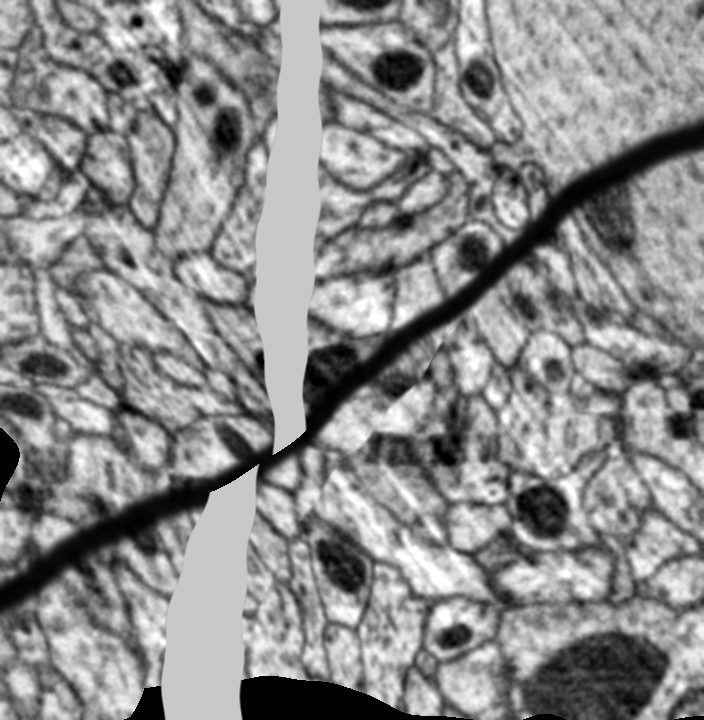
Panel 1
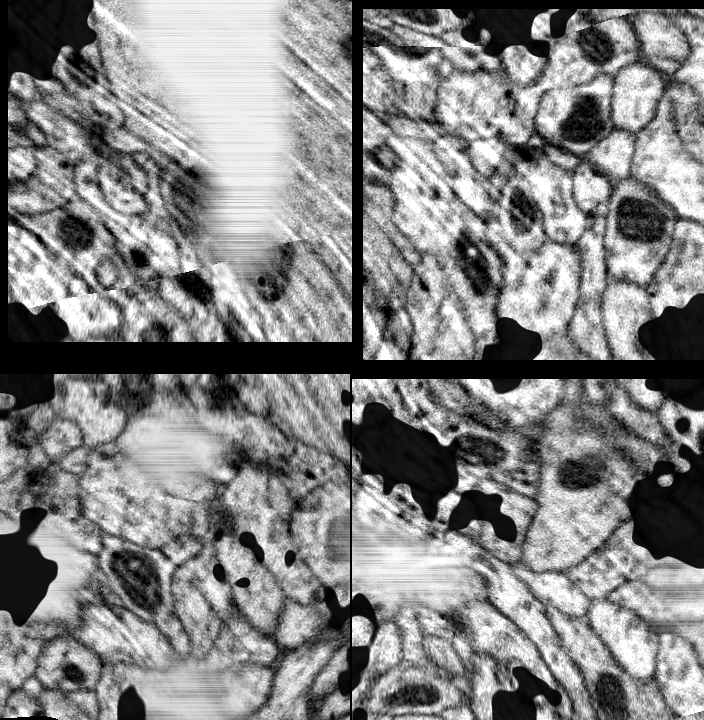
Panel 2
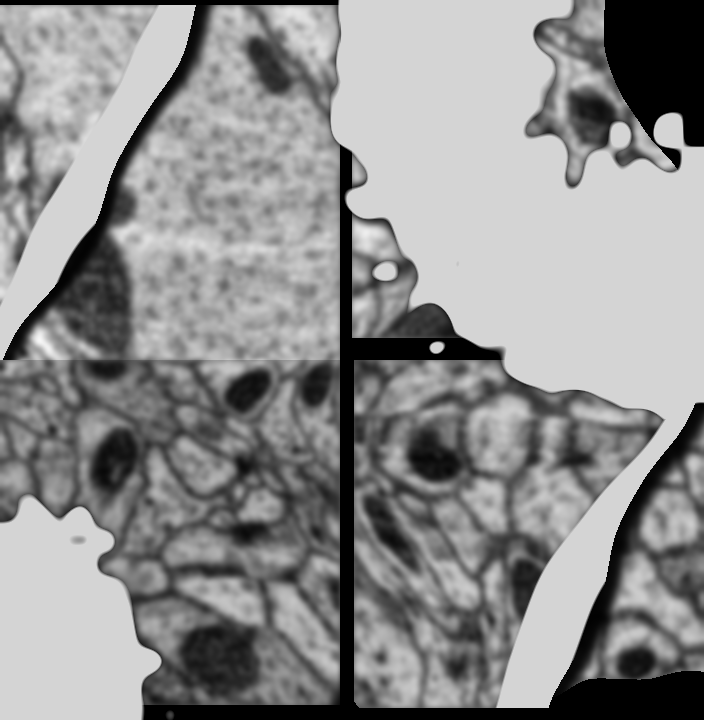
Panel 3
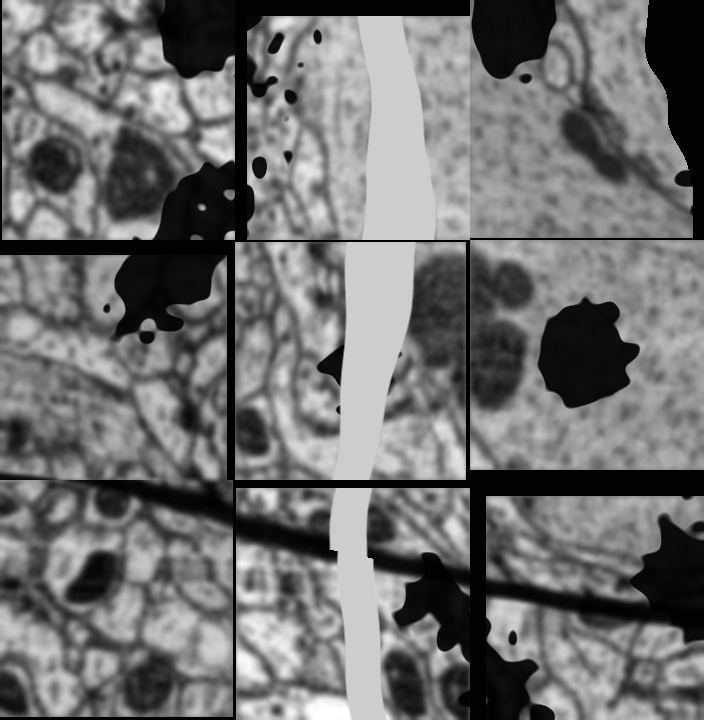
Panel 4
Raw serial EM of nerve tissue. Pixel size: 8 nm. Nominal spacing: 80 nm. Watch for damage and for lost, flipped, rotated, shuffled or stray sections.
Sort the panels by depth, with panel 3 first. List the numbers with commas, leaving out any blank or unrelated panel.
3, 1, 2, 4

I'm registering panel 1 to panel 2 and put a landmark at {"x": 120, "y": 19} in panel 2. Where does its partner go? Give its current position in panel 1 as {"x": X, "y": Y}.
{"x": 510, "y": 27}

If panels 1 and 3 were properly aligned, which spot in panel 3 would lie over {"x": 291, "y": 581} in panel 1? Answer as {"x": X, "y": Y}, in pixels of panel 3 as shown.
{"x": 484, "y": 618}

